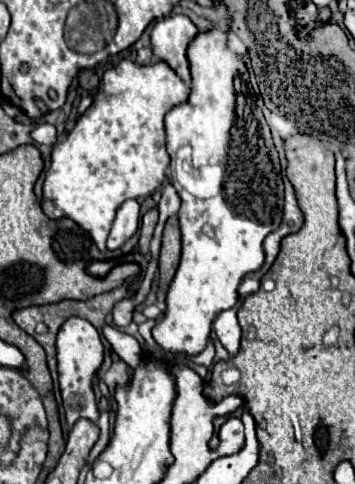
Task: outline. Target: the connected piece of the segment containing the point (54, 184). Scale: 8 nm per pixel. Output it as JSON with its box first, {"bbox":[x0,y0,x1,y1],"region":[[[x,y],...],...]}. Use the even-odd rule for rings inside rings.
{"bbox":[43,60,191,252],"region":[[[121,60],[115,68],[103,74],[101,88],[107,96],[95,98],[95,102],[85,110],[85,114],[79,116],[75,128],[67,134],[65,142],[53,148],[53,160],[43,186],[43,212],[53,220],[61,216],[71,218],[85,232],[91,234],[93,242],[101,252],[107,252],[105,242],[117,208],[129,198],[151,196],[165,180],[169,154],[165,150],[163,118],[171,108],[187,102],[191,90],[163,60],[147,66],[133,64],[131,60]]]}

